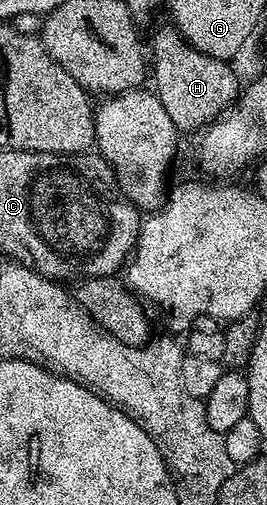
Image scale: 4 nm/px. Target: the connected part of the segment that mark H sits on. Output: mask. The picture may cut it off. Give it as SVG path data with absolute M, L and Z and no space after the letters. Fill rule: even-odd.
M168 26L157 29L151 44L149 40L149 52L153 57L153 76L155 72L153 91L159 97L161 106L165 106L169 118L173 118L173 126L179 129L180 133L198 133L212 120L218 120L238 101L241 83L239 84L238 78L235 77L232 65L228 61L201 54L192 48L187 40L179 35L178 28Z

